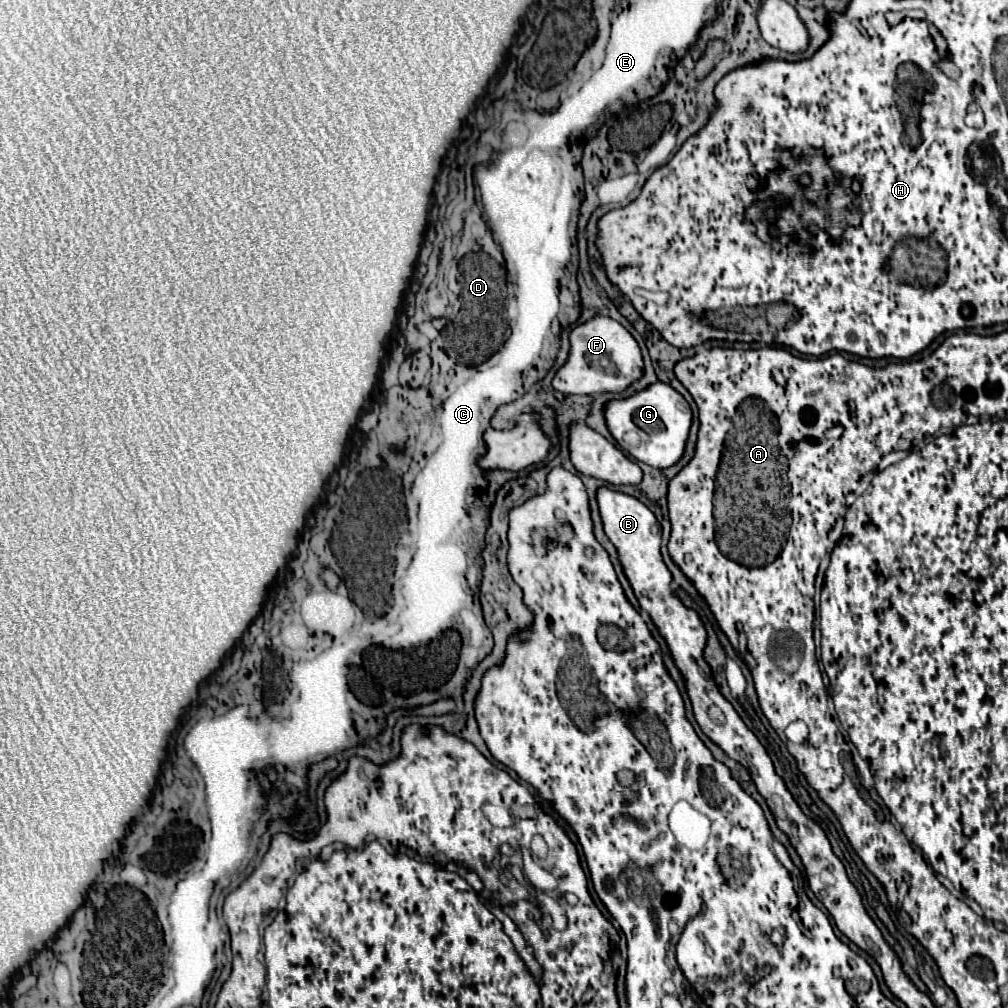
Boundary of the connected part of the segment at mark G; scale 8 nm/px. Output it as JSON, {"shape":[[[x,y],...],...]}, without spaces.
{"shape":[[[655,382],[629,398],[609,400],[603,412],[611,436],[633,458],[653,468],[669,468],[683,456],[685,440],[691,426],[691,408],[687,400],[669,384]]]}

